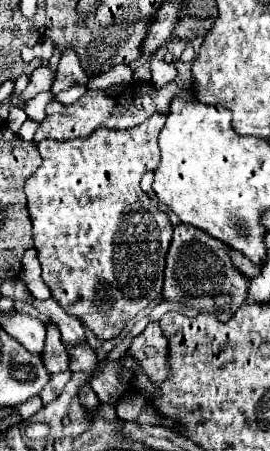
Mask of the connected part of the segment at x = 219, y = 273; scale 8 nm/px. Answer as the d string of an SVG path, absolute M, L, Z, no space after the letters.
M185 223L175 227L173 241L167 253L165 283L163 283L163 297L167 301L181 303L187 309L195 309L197 313L215 315L223 311L217 305L217 297L227 301L229 313L235 313L245 303L247 293L249 293L249 279L243 277L241 271L235 271L235 265L231 263L231 247L227 247L223 241L211 235L205 235L205 231L199 231L197 227Z

